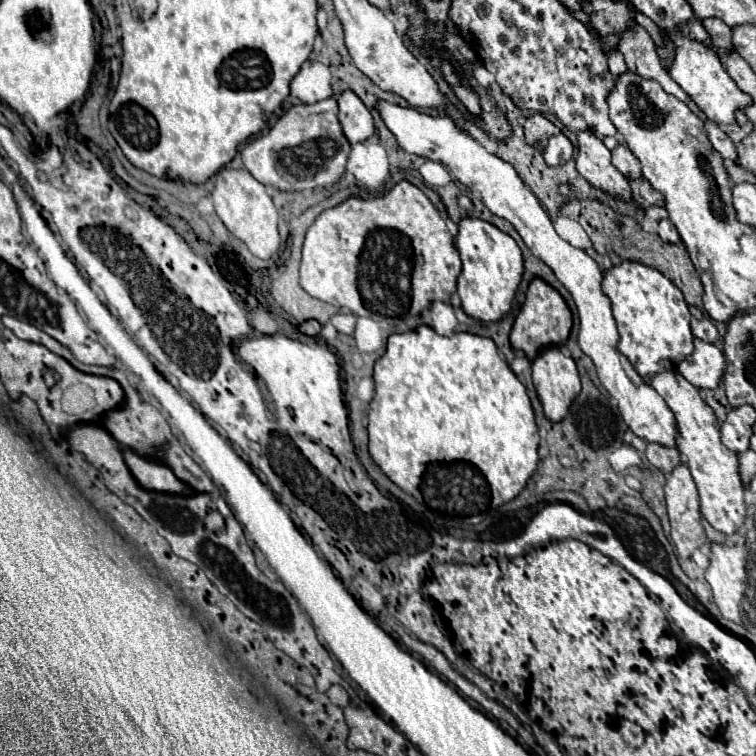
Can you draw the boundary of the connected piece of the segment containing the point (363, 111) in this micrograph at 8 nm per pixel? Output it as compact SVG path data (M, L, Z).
M344 90L336 100L340 106L338 120L340 120L342 130L350 144L358 144L358 142L364 142L366 138L374 136L376 128L374 128L372 114L352 90Z

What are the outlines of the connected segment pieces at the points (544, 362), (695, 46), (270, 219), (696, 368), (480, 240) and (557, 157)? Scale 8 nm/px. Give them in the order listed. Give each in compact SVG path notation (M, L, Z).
M548 346L532 358L532 380L546 418L552 422L562 420L580 392L580 378L574 360L564 356L558 346Z
M666 30L668 40L674 44L674 66L670 68L670 78L704 110L708 118L718 124L732 124L734 112L742 110L750 104L750 96L738 90L734 80L728 76L720 58L702 46L702 42L690 42L690 36L682 34L682 30Z
M222 168L216 174L216 184L212 190L212 200L218 218L224 222L224 226L242 242L246 242L248 250L266 260L280 248L280 236L278 236L278 212L272 204L272 198L264 184L260 184L248 170L234 170L234 168Z
M694 338L694 352L678 364L678 372L696 388L716 388L726 368L724 352L710 342Z
M462 218L458 222L458 234L454 246L462 260L462 274L458 276L458 294L462 308L468 316L492 322L500 320L512 306L516 288L522 280L522 252L518 244L498 230L494 224L480 218Z
M556 134L544 150L544 160L548 166L560 166L572 158L572 150L572 142L564 134Z

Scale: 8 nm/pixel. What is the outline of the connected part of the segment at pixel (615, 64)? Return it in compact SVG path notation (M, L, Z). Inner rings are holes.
M612 52L612 54L608 54L608 56L610 56L610 58L608 58L608 66L610 66L610 72L612 72L614 76L622 76L622 74L628 72L628 68L626 68L624 58L622 58L620 52Z

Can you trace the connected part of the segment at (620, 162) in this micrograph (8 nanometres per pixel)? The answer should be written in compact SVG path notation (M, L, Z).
M618 144L618 146L612 150L612 164L614 164L626 178L640 178L640 176L642 176L638 158L636 158L636 156L630 152L630 148L624 146L624 144Z

